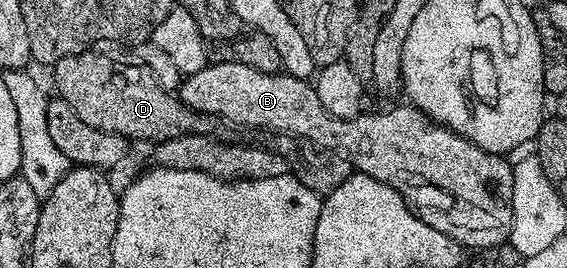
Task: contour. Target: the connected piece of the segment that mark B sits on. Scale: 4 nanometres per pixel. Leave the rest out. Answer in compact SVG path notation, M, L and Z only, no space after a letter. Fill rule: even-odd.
M231 60L213 61L198 72L187 75L179 84L178 97L197 115L209 114L212 118L221 118L232 126L245 126L248 130L272 130L273 135L292 134L295 138L310 140L324 150L334 150L337 154L345 155L359 173L379 182L396 184L399 183L400 174L409 174L412 177L409 179L417 183L429 182L432 186L442 188L445 194L454 196L457 202L470 204L473 212L483 221L502 232L507 232L512 226L513 163L507 162L507 157L478 148L411 104L396 106L393 110L380 110L377 114L361 112L357 118L336 118L322 108L322 100L318 100L318 92L311 81L295 78L287 72L267 74L253 66Z

